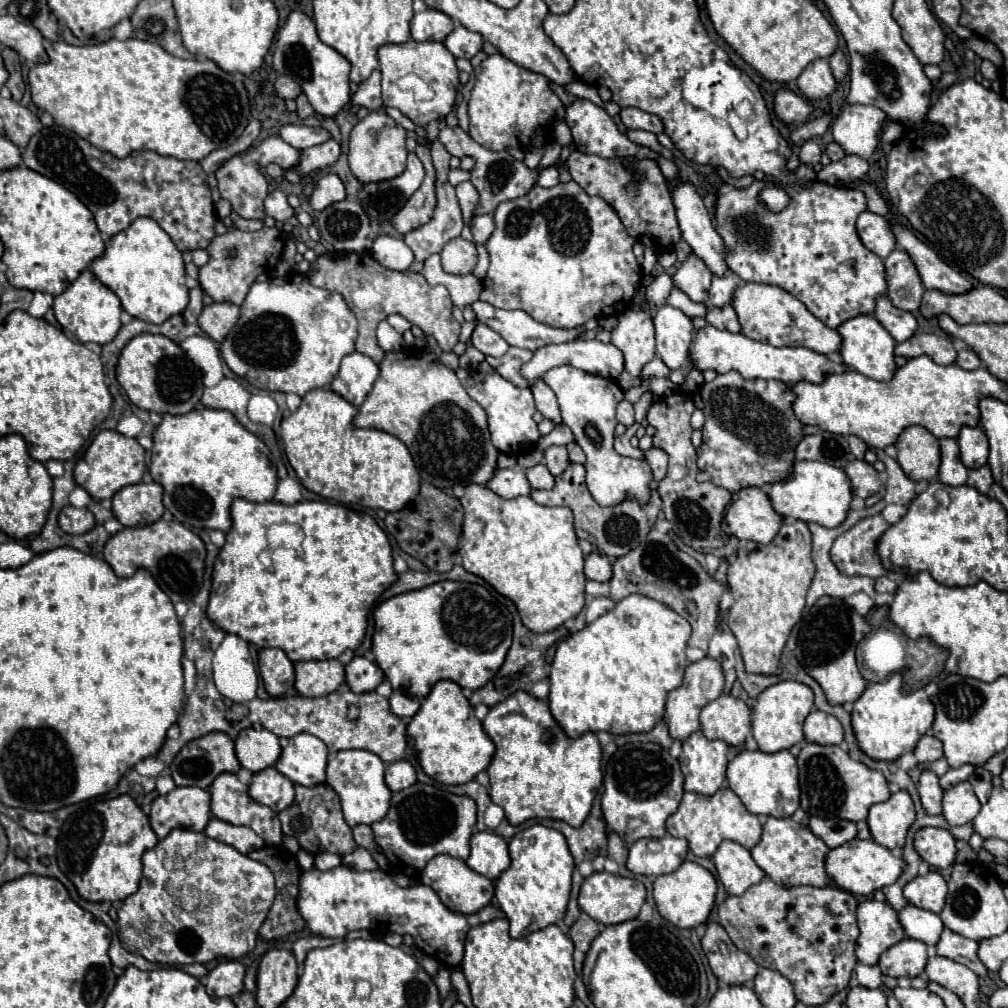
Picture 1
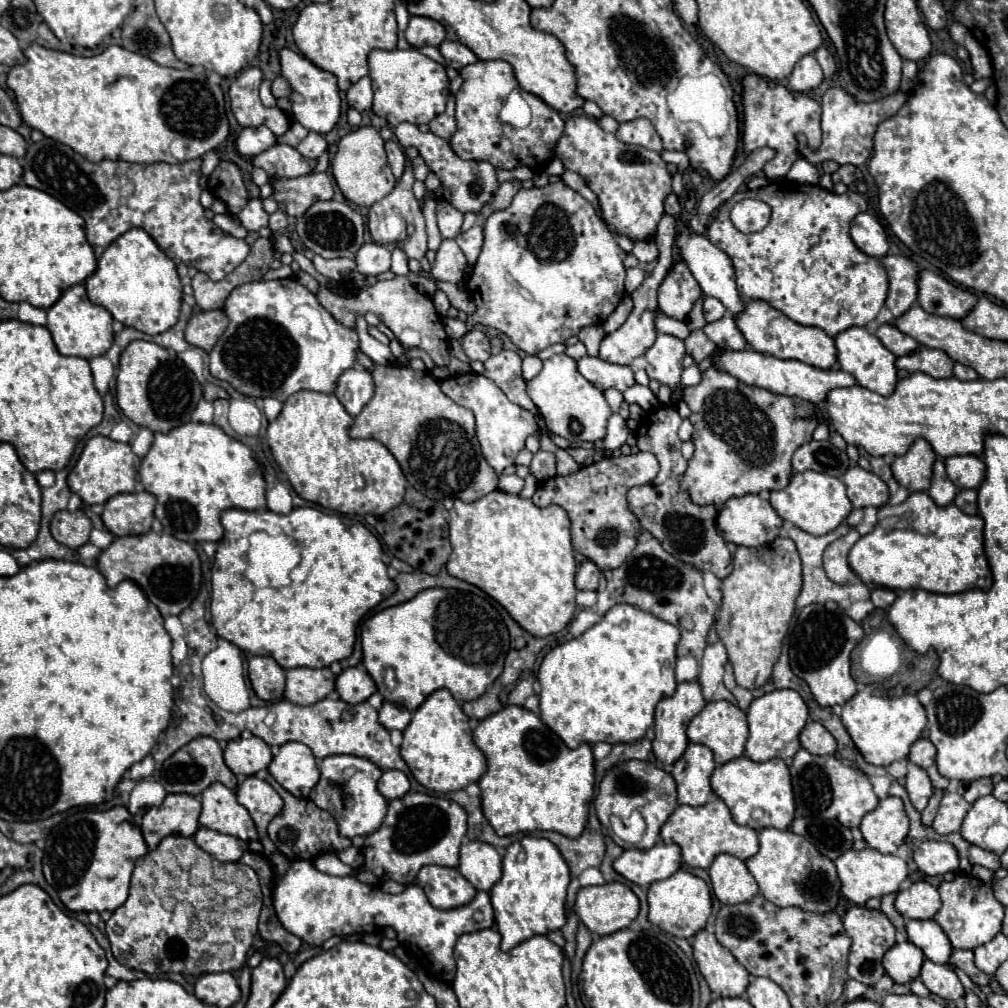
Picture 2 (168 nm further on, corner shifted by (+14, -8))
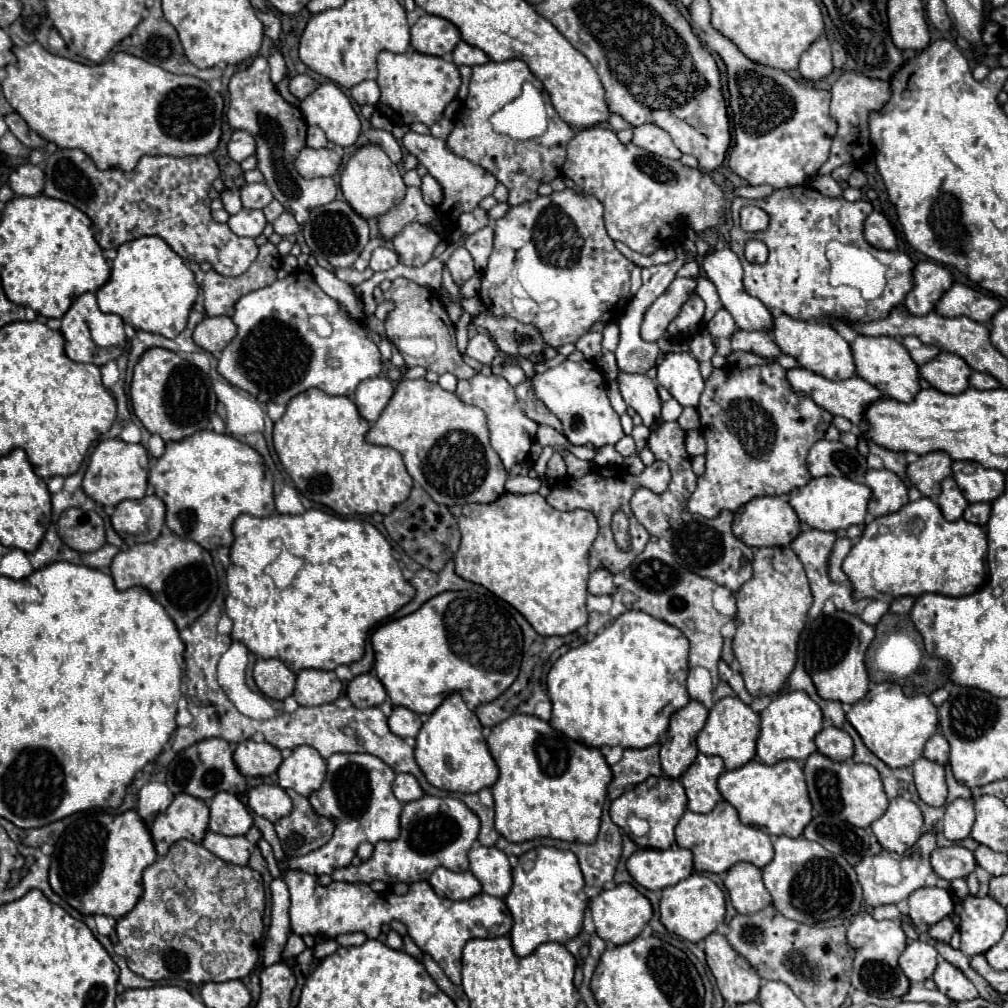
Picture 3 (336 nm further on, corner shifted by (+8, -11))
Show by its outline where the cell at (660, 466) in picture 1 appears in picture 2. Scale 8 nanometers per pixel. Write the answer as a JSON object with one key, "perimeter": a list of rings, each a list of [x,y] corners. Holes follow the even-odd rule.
{"perimeter":[[[637,453],[629,457],[609,457],[599,463],[581,467],[577,473],[565,477],[551,477],[539,485],[533,495],[537,507],[551,503],[563,507],[571,519],[571,535],[575,551],[591,559],[599,569],[617,569],[623,565],[627,555],[635,549],[641,525],[637,517],[627,511],[627,491],[635,485],[651,483],[659,473],[659,461],[653,453]]]}

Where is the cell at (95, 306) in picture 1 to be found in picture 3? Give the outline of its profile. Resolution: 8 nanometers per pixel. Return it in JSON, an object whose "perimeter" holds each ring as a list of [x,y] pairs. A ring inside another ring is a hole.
{"perimeter":[[[91,292],[81,294],[71,308],[61,318],[61,334],[65,338],[65,354],[75,362],[91,362],[103,366],[107,360],[113,360],[123,354],[127,346],[127,336],[123,330],[123,320],[117,314],[105,314],[97,306],[97,298]]]}

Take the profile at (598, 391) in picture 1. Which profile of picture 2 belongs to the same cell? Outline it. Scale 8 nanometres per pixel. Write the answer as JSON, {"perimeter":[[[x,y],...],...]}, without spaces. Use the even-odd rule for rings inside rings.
{"perimeter":[[[565,353],[553,355],[551,359],[543,361],[543,369],[537,377],[527,381],[527,393],[533,403],[539,407],[547,427],[569,441],[597,441],[605,437],[605,427],[609,417],[613,415],[605,395],[589,383],[577,371],[577,361],[567,357]]]}

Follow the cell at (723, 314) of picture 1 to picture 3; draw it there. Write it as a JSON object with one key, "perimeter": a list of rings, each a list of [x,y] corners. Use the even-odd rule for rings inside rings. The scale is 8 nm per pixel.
{"perimeter":[[[737,330],[731,338],[731,348],[733,350],[743,350],[743,352],[753,352],[757,356],[765,356],[765,358],[777,358],[781,354],[779,346],[773,342],[771,334],[755,330],[755,332],[747,332],[747,330]]]}

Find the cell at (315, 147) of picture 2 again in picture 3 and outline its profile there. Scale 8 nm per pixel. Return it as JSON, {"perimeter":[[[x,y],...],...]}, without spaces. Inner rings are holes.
{"perimeter":[[[311,126],[307,130],[307,146],[309,148],[325,148],[327,144],[329,144],[329,140],[327,140],[327,136],[325,136],[325,132],[321,128]]]}

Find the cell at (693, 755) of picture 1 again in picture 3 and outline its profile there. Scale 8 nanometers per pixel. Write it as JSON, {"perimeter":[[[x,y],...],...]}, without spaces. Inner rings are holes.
{"perimeter":[[[697,754],[695,762],[687,768],[681,776],[681,784],[687,790],[689,810],[691,812],[711,812],[713,806],[719,802],[721,794],[717,790],[717,778],[725,772],[723,760],[719,756]]]}

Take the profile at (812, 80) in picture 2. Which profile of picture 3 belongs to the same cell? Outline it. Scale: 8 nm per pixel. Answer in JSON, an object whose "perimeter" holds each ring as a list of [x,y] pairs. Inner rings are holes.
{"perimeter":[[[819,38],[809,46],[807,52],[803,52],[799,60],[799,74],[807,82],[817,82],[831,74],[833,64],[831,64],[831,48],[827,38]]]}

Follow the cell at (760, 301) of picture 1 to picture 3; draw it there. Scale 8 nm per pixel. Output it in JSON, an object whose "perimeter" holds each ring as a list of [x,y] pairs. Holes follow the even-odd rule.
{"perimeter":[[[787,314],[775,316],[773,318],[773,342],[781,348],[783,354],[793,356],[799,366],[821,374],[829,380],[845,380],[855,374],[855,364],[853,364],[853,354],[849,348],[849,342],[845,342],[837,330],[833,330],[827,324],[809,324],[803,320],[795,320]]]}

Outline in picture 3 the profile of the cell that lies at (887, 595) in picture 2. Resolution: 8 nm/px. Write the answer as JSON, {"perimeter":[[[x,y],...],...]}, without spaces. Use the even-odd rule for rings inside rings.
{"perimeter":[[[899,596],[889,604],[889,610],[895,612],[895,614],[907,614],[911,610],[913,602],[915,602],[913,596]]]}

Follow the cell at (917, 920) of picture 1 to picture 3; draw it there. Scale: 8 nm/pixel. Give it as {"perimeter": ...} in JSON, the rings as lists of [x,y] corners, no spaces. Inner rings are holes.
{"perimeter":[[[947,916],[947,918],[943,918],[941,922],[929,926],[929,928],[927,928],[927,934],[929,934],[933,940],[939,940],[939,942],[943,942],[943,944],[949,944],[949,942],[951,942],[951,936],[953,936],[953,930],[955,930],[955,924],[953,924],[953,920]]]}

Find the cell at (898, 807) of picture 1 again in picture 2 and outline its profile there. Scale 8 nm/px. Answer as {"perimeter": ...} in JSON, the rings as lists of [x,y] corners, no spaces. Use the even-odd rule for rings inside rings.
{"perimeter":[[[885,797],[877,809],[861,821],[861,833],[871,849],[881,853],[897,853],[909,833],[909,817],[899,797]]]}

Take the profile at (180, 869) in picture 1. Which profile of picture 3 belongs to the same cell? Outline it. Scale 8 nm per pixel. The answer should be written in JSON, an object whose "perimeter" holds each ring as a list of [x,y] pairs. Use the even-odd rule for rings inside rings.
{"perimeter":[[[179,840],[175,842],[169,852],[161,858],[157,858],[155,864],[151,864],[145,872],[143,872],[143,894],[141,898],[137,900],[137,904],[133,906],[133,910],[129,914],[125,914],[123,918],[117,920],[115,924],[115,932],[117,932],[117,938],[121,942],[121,946],[125,948],[125,960],[129,964],[129,968],[147,978],[147,980],[173,980],[173,978],[179,978],[179,980],[185,980],[185,982],[225,982],[225,980],[235,980],[235,978],[245,978],[257,964],[259,960],[259,942],[261,942],[261,936],[263,936],[263,912],[265,912],[265,888],[263,888],[263,878],[259,872],[255,872],[253,868],[249,866],[235,866],[235,864],[229,864],[221,858],[217,858],[215,854],[211,854],[209,850],[205,850],[201,844],[197,842],[189,842],[189,840]]]}

